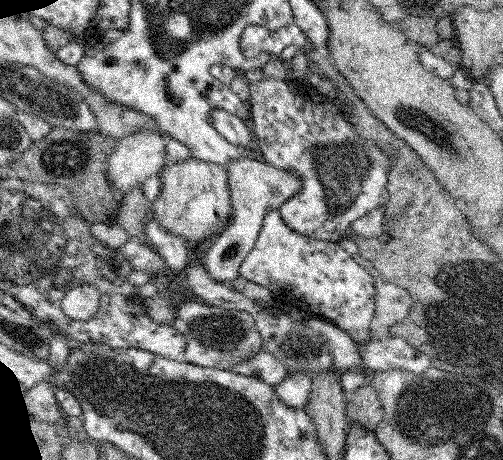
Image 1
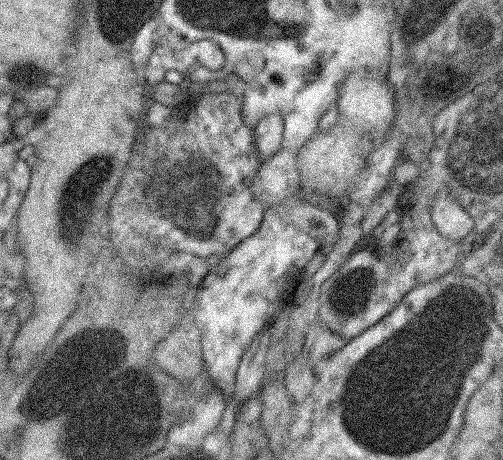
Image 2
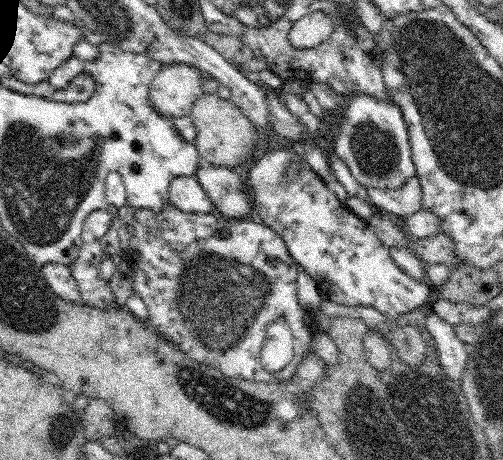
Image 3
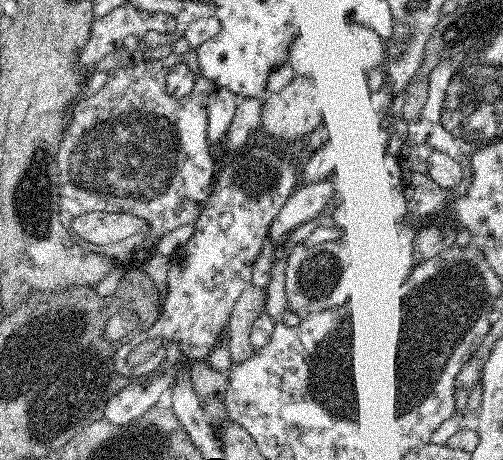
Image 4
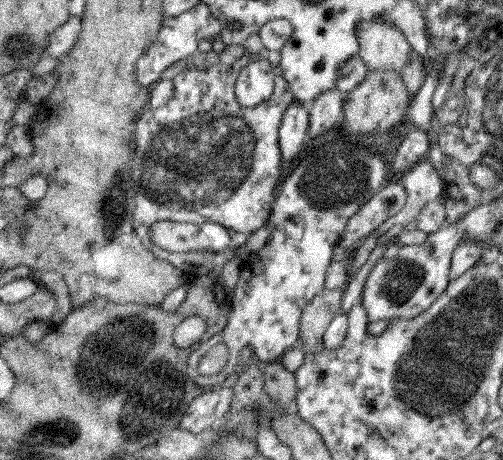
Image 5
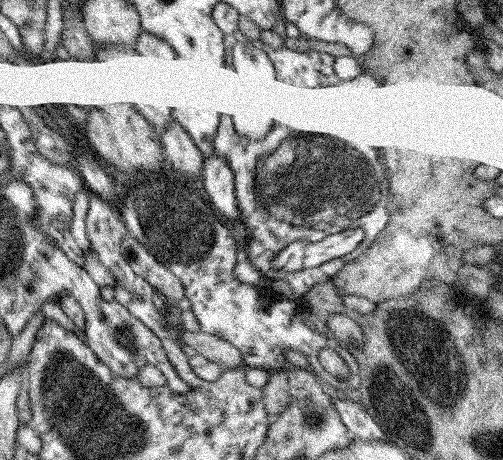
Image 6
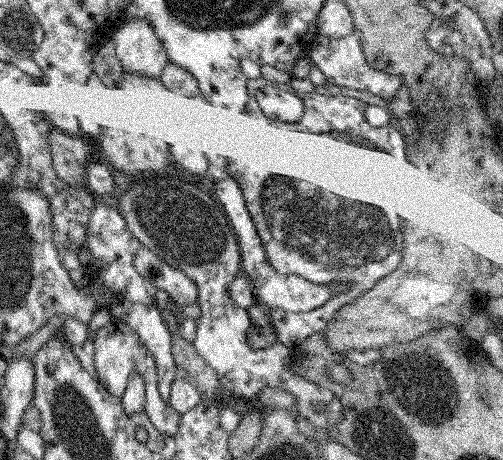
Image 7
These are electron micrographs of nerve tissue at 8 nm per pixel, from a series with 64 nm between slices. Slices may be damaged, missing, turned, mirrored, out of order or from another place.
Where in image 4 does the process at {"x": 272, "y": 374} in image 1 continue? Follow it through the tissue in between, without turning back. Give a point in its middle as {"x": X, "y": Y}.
{"x": 276, "y": 307}

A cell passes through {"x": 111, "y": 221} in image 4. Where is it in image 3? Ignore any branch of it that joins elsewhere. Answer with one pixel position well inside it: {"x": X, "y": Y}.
{"x": 278, "y": 350}

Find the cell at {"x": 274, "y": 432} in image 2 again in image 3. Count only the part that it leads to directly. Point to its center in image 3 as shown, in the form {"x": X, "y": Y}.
{"x": 439, "y": 248}

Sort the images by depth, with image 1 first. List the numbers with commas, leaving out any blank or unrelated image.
1, 2, 3, 4, 5, 6, 7

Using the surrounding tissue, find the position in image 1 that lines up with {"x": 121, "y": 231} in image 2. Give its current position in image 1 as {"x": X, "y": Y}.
{"x": 413, "y": 182}

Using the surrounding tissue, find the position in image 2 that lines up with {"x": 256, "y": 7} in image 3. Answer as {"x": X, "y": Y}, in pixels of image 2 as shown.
{"x": 467, "y": 157}

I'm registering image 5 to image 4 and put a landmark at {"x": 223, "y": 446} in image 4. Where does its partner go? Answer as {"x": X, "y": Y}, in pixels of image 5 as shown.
{"x": 293, "y": 452}

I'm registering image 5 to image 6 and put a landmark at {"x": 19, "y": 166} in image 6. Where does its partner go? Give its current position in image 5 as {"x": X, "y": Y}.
{"x": 488, "y": 123}

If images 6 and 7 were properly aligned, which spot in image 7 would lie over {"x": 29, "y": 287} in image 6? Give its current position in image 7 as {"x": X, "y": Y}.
{"x": 31, "y": 312}

